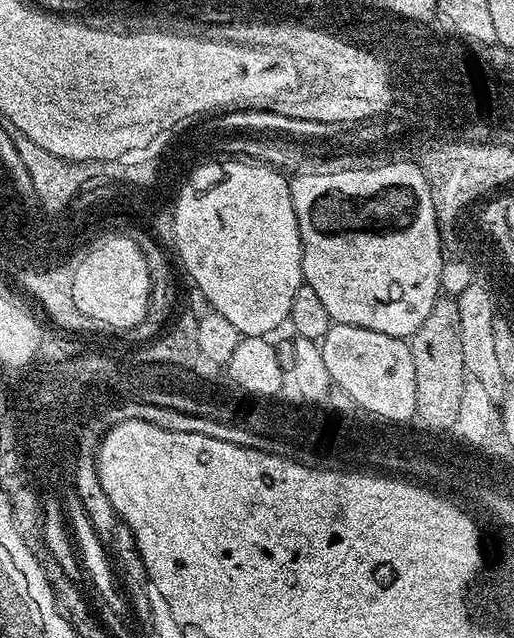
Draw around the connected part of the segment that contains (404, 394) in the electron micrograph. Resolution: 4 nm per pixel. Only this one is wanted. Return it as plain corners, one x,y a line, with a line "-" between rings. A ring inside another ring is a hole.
332,324
319,345
329,367
332,382
351,398
356,406
387,421
407,421
416,416
417,382
413,355
402,337
390,337
365,327

